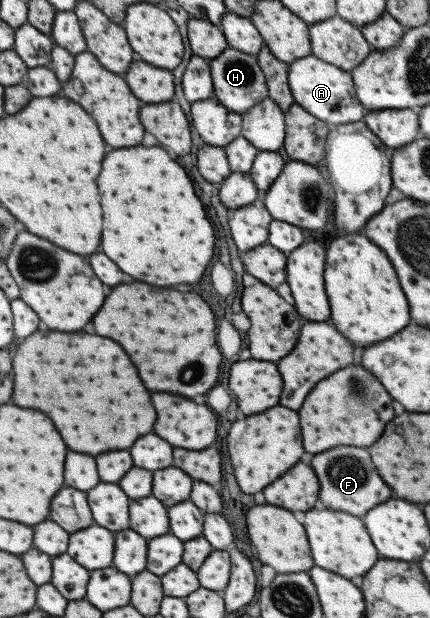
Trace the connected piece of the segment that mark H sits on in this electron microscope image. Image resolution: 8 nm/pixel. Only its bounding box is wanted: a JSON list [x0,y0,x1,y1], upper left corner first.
[208,46,267,115]

